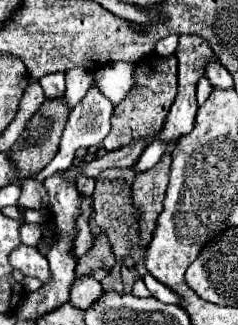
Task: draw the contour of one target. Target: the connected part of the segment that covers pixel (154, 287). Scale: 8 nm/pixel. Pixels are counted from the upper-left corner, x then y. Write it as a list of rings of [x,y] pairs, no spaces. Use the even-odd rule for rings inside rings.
[[[150,273],[144,275],[144,283],[146,283],[148,291],[150,291],[158,301],[164,301],[164,303],[180,303],[180,297],[178,297],[172,289],[168,289],[168,287],[162,285],[160,281],[156,281]]]

